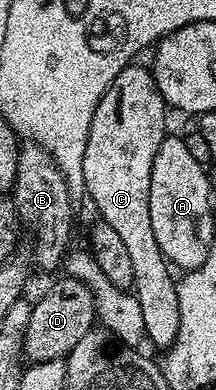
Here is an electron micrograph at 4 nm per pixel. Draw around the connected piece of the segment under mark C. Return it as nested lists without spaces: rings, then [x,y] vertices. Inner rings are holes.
[[[126,64],[125,68],[118,72],[111,87],[107,87],[103,99],[99,99],[99,107],[95,107],[91,131],[87,135],[87,151],[83,151],[83,179],[88,200],[93,200],[93,205],[97,208],[96,216],[109,223],[112,230],[120,236],[128,258],[131,259],[131,285],[135,290],[139,308],[143,310],[143,327],[148,344],[158,345],[158,350],[164,351],[172,345],[179,331],[179,295],[174,288],[174,278],[169,278],[171,266],[155,243],[155,231],[151,231],[151,167],[159,151],[159,143],[163,143],[167,135],[167,106],[161,98],[152,72],[146,66],[144,69],[137,64]]]

